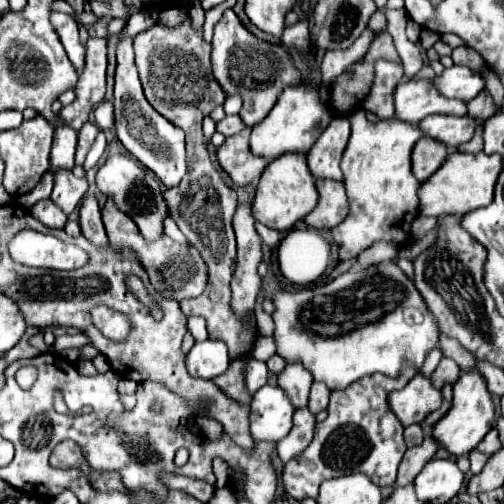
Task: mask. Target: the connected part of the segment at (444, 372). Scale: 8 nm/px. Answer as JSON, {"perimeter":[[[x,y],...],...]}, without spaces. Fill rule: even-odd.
{"perimeter":[[[442,357],[436,371],[430,375],[430,381],[434,383],[434,387],[442,387],[444,383],[452,383],[454,379],[458,379],[458,373],[460,373],[460,367],[456,365],[454,359],[448,359],[448,357]]]}

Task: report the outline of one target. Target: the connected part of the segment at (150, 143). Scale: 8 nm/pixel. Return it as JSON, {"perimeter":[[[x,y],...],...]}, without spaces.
{"perimeter":[[[122,35],[116,45],[116,83],[114,83],[114,129],[120,143],[170,189],[176,187],[186,173],[184,133],[164,119],[144,97],[138,71],[134,65],[132,37]]]}

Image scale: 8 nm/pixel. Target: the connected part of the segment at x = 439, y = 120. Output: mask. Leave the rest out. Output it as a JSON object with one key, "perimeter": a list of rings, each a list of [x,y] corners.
{"perimeter":[[[430,115],[418,123],[426,137],[444,143],[448,149],[456,149],[474,135],[478,123],[472,117],[450,117],[450,115]]]}

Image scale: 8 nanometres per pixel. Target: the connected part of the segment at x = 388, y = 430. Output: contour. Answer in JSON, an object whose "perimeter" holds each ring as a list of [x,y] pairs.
{"perimeter":[[[402,367],[402,375],[398,377],[374,373],[354,381],[342,391],[332,391],[328,417],[326,421],[316,423],[310,447],[306,447],[306,451],[302,451],[298,459],[290,459],[290,463],[284,463],[284,491],[298,501],[304,497],[316,499],[322,481],[360,471],[364,475],[370,475],[374,483],[378,483],[378,487],[392,487],[392,483],[396,481],[398,465],[406,451],[406,443],[402,437],[404,427],[402,423],[398,423],[388,407],[388,393],[394,389],[402,389],[414,375],[414,367]]]}

